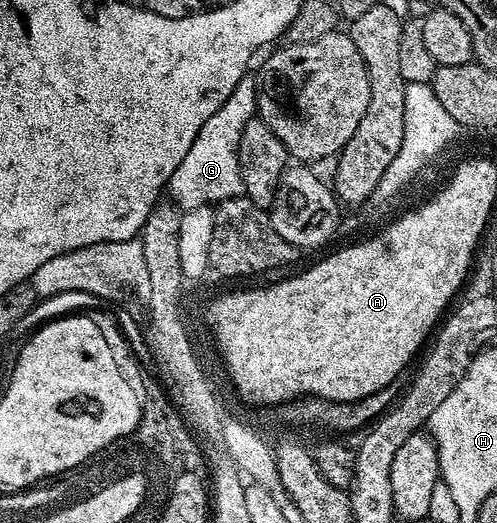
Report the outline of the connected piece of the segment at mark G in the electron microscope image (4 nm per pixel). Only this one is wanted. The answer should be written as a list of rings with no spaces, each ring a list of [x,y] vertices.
[[[251,74],[242,77],[234,85],[234,93],[226,97],[221,107],[216,108],[214,117],[200,125],[190,153],[182,157],[182,165],[174,169],[167,183],[166,191],[171,202],[181,212],[196,209],[198,206],[209,206],[221,203],[223,199],[239,199],[244,195],[244,186],[238,165],[238,141],[242,139],[242,129],[256,115],[256,80]]]

